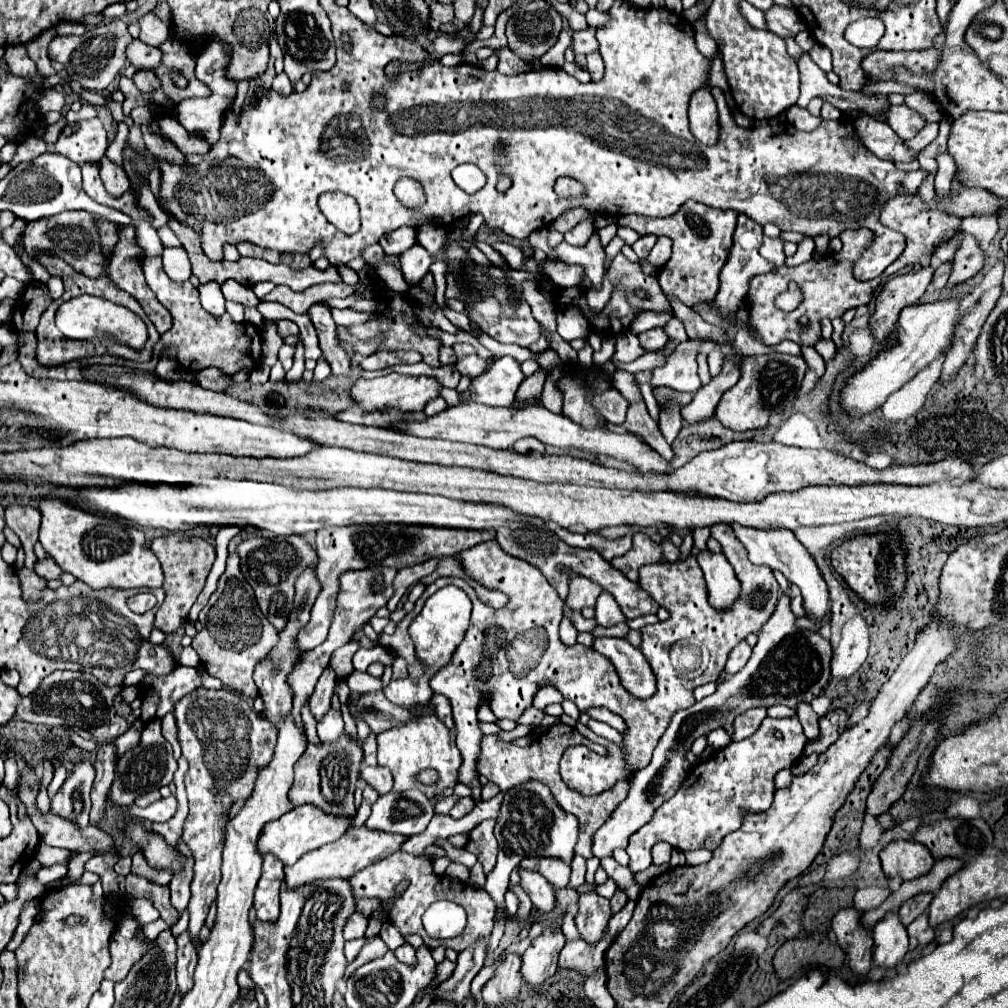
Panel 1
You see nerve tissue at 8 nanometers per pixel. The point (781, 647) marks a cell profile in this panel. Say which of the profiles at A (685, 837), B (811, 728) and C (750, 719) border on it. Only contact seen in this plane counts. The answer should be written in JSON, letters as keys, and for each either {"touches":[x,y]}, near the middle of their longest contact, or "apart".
{"A":{"touches":[658,807]},"B":{"touches":[801,702]},"C":{"touches":[747,710]}}

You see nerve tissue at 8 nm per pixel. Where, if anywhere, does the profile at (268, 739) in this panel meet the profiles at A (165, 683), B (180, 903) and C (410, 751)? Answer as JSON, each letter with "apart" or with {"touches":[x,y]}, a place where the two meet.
{"A":{"touches":[184,695]},"B":{"touches":[192,872]},"C":"apart"}

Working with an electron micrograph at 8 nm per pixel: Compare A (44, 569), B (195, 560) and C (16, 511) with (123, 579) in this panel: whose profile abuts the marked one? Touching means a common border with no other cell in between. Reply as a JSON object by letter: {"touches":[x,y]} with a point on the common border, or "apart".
{"A":{"touches":[57,563]},"B":{"touches":[158,560]},"C":{"touches":[40,521]}}

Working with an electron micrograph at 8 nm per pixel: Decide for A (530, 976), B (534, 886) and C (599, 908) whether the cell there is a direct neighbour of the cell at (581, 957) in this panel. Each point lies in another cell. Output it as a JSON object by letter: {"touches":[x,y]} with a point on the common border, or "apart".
{"A":{"touches":[558,956]},"B":"apart","C":{"touches":[595,942]}}

